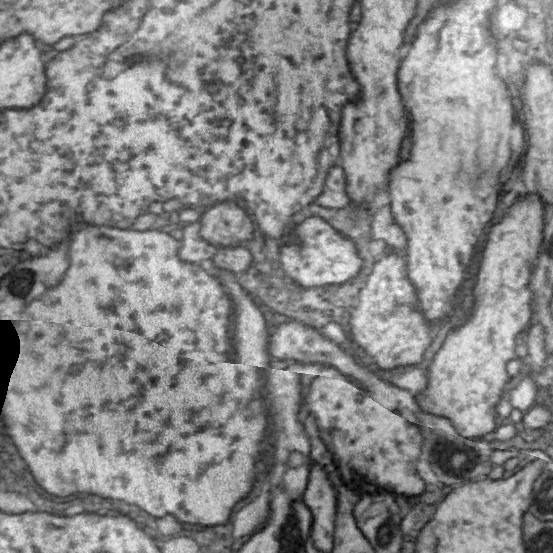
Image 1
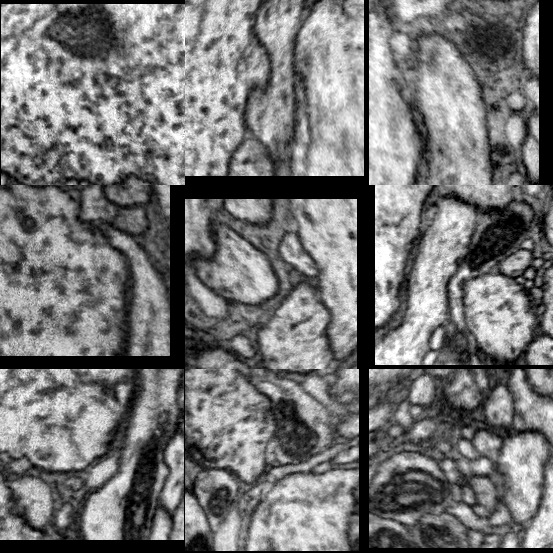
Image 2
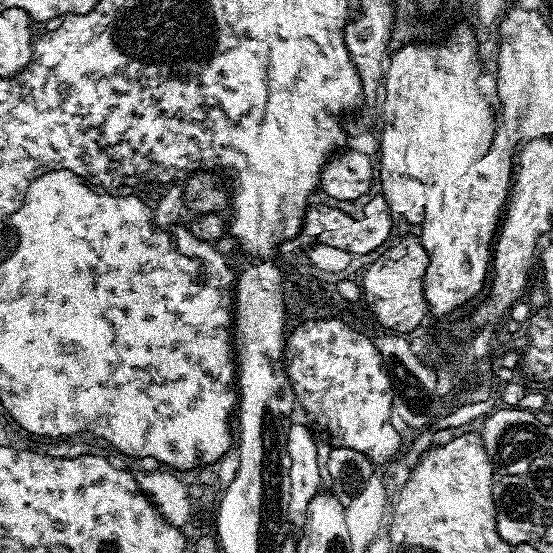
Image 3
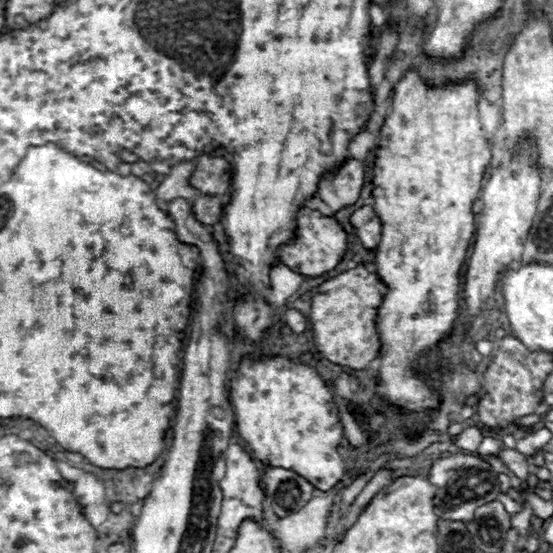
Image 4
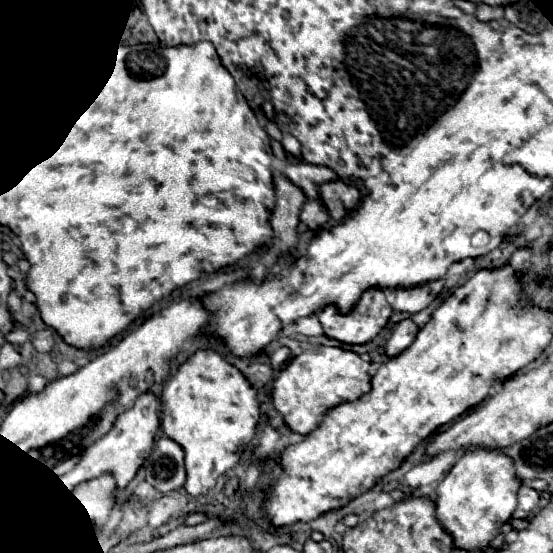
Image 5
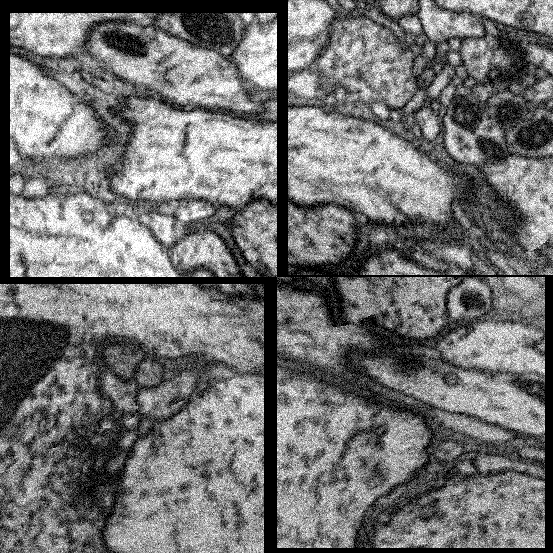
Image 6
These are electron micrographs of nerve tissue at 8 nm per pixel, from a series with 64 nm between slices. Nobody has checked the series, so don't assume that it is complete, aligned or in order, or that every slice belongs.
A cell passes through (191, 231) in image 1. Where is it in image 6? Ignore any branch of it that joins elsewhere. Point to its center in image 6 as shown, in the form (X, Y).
(123, 392)

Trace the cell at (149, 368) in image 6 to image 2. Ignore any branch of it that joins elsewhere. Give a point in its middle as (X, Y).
(134, 220)

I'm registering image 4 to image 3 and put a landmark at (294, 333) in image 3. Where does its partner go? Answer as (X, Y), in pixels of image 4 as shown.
(240, 357)

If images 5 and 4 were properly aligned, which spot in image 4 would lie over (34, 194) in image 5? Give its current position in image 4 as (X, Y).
(6, 369)

